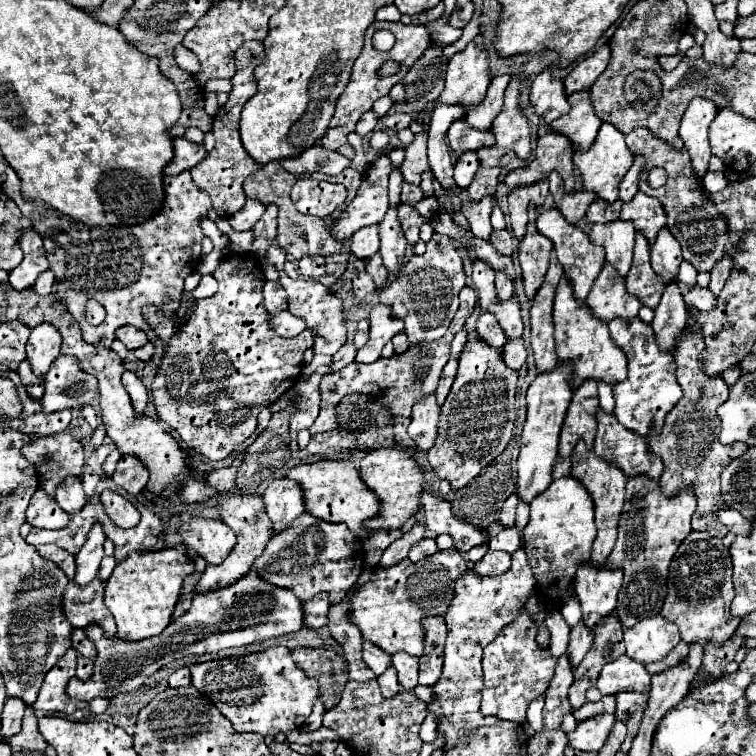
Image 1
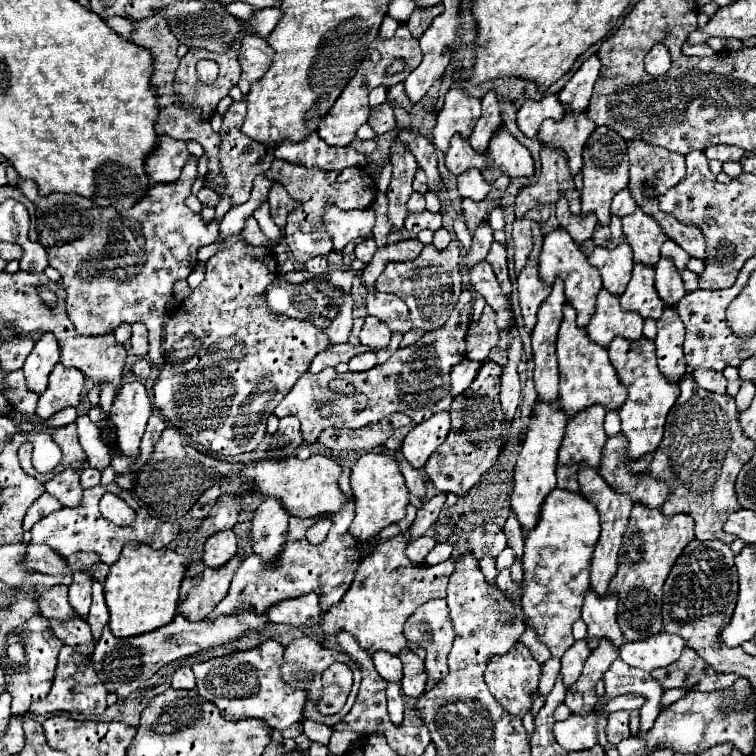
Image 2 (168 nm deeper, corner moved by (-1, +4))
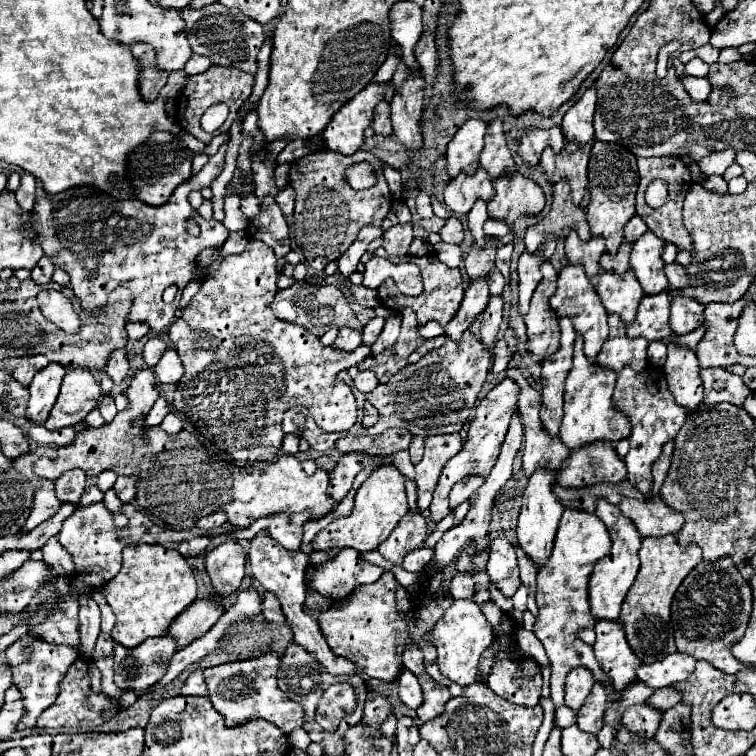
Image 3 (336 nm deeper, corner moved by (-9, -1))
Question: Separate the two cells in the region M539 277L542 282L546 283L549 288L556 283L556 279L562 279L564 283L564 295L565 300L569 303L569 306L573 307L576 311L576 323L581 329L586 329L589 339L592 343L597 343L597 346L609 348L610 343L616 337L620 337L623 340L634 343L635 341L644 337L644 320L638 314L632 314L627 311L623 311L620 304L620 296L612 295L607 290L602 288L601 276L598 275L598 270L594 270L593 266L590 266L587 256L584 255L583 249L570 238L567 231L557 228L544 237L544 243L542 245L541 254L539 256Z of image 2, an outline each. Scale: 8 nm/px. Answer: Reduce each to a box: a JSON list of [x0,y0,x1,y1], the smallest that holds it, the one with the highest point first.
[[539,228,602,329],[586,288,644,348]]

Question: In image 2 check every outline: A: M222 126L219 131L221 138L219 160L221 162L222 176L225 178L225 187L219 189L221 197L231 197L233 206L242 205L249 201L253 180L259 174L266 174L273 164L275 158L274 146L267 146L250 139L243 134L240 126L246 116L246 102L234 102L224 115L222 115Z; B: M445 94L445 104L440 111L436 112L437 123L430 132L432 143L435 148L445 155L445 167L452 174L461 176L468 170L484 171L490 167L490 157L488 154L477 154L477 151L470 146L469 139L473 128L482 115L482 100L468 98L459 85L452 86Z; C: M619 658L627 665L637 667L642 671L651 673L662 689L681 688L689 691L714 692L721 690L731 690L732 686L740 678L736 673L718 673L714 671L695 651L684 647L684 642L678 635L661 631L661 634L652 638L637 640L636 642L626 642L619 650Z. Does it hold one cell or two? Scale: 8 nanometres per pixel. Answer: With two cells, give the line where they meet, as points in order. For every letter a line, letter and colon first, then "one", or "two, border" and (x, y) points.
A: one
B: two, border (468, 139), (455, 135), (443, 153)
C: two, border (684, 647), (676, 661), (670, 665), (656, 668), (651, 673)

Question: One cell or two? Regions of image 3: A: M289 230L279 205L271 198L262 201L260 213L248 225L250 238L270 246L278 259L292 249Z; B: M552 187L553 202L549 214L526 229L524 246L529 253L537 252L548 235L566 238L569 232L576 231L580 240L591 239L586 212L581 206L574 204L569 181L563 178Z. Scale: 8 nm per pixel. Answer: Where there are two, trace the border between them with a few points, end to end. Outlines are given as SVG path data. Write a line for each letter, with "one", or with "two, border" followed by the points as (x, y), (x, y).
A: one
B: one

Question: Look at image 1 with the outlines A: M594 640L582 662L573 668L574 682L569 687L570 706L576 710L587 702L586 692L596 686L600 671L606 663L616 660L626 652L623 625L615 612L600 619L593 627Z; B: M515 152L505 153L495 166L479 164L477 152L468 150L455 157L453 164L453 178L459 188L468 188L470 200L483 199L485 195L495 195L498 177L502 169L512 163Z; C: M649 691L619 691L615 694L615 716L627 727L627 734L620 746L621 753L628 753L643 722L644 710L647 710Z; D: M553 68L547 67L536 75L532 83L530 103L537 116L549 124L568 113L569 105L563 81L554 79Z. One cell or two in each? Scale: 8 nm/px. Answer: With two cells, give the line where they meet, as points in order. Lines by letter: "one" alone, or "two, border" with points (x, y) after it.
A: one
B: two, border (479, 164), (472, 175), (468, 187)
C: one
D: one

